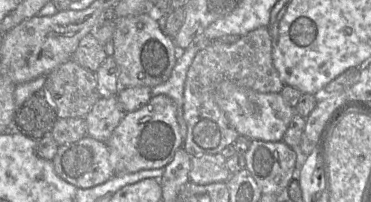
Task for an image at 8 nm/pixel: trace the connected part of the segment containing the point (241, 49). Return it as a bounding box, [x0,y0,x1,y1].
[182,27,284,157]

